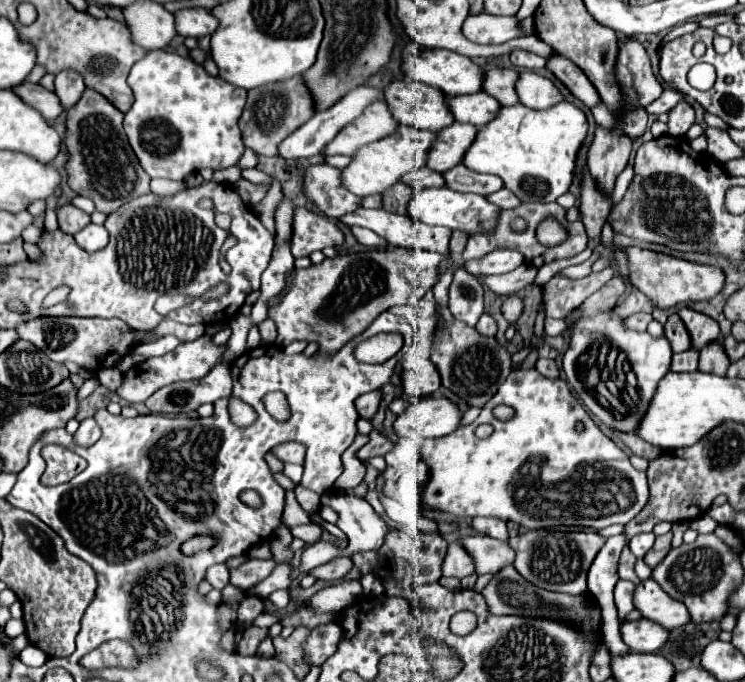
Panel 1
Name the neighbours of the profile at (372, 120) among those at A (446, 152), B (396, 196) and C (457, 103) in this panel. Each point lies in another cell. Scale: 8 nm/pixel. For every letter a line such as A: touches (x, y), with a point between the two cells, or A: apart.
A: apart
B: apart
C: apart

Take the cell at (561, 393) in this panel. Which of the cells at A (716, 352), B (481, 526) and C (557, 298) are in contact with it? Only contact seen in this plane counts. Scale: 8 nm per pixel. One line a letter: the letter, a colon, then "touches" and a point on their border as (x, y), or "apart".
A: apart
B: touches (489, 516)
C: apart

